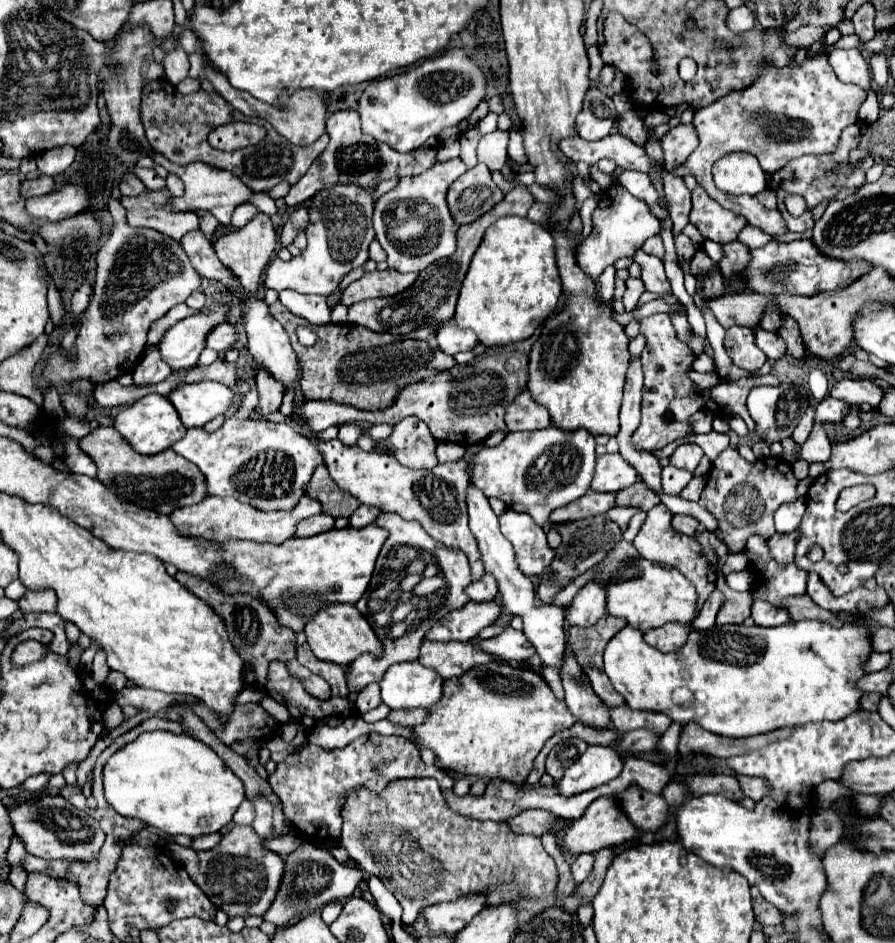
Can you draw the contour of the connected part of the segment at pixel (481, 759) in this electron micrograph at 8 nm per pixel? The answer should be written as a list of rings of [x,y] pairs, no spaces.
[[[491,661],[487,665],[471,667],[461,677],[453,677],[443,683],[443,697],[427,709],[427,719],[421,725],[411,727],[411,743],[417,749],[431,749],[437,757],[437,765],[445,771],[451,771],[451,775],[479,777],[485,781],[501,777],[515,787],[523,787],[545,741],[553,733],[571,727],[575,721],[577,719],[569,713],[567,705],[555,699],[539,673]]]

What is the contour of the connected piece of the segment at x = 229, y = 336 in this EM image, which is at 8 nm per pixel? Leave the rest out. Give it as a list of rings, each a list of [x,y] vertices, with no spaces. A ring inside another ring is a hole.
[[[221,323],[221,325],[213,327],[205,337],[205,347],[215,349],[217,353],[221,353],[221,351],[225,353],[235,343],[237,343],[237,335],[235,335],[235,329],[229,323]]]

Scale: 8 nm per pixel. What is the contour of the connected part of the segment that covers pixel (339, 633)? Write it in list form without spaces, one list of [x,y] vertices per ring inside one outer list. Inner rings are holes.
[[[333,603],[321,607],[305,625],[303,633],[307,635],[307,645],[311,647],[313,655],[321,661],[331,661],[337,665],[347,665],[355,661],[361,653],[381,653],[381,643],[377,641],[373,629],[365,621],[365,617],[355,609],[355,605],[347,603]]]

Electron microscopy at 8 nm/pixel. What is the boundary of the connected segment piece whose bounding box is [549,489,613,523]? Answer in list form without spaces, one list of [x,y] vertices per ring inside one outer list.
[[[589,489],[585,495],[581,495],[579,499],[571,501],[569,505],[555,509],[549,517],[549,521],[553,523],[561,523],[561,521],[575,521],[575,519],[585,519],[585,517],[593,517],[599,515],[607,509],[613,507],[613,493],[599,493]]]

